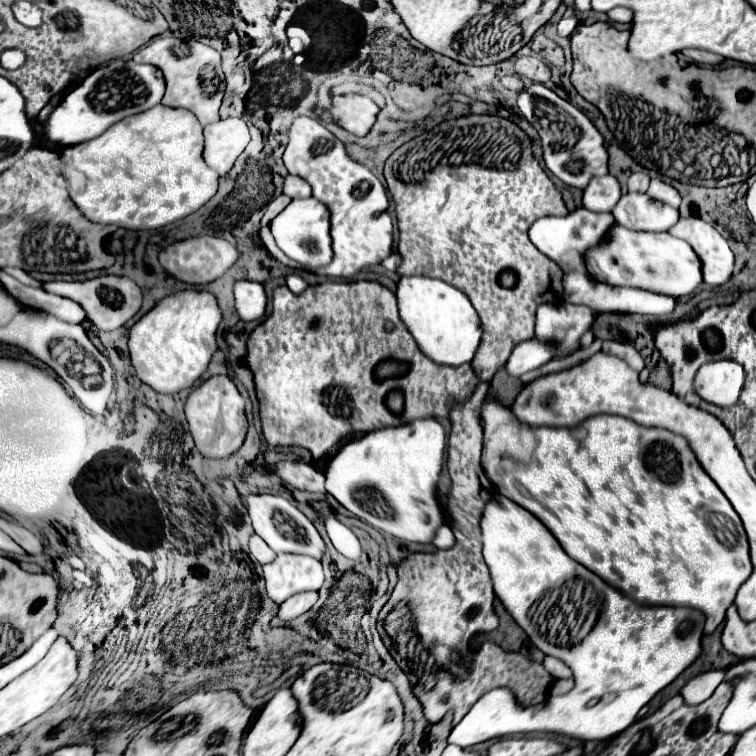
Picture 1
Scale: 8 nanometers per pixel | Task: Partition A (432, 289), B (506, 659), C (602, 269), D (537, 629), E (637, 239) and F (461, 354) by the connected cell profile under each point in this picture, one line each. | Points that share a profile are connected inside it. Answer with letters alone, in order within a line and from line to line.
A F
B
C E
D

